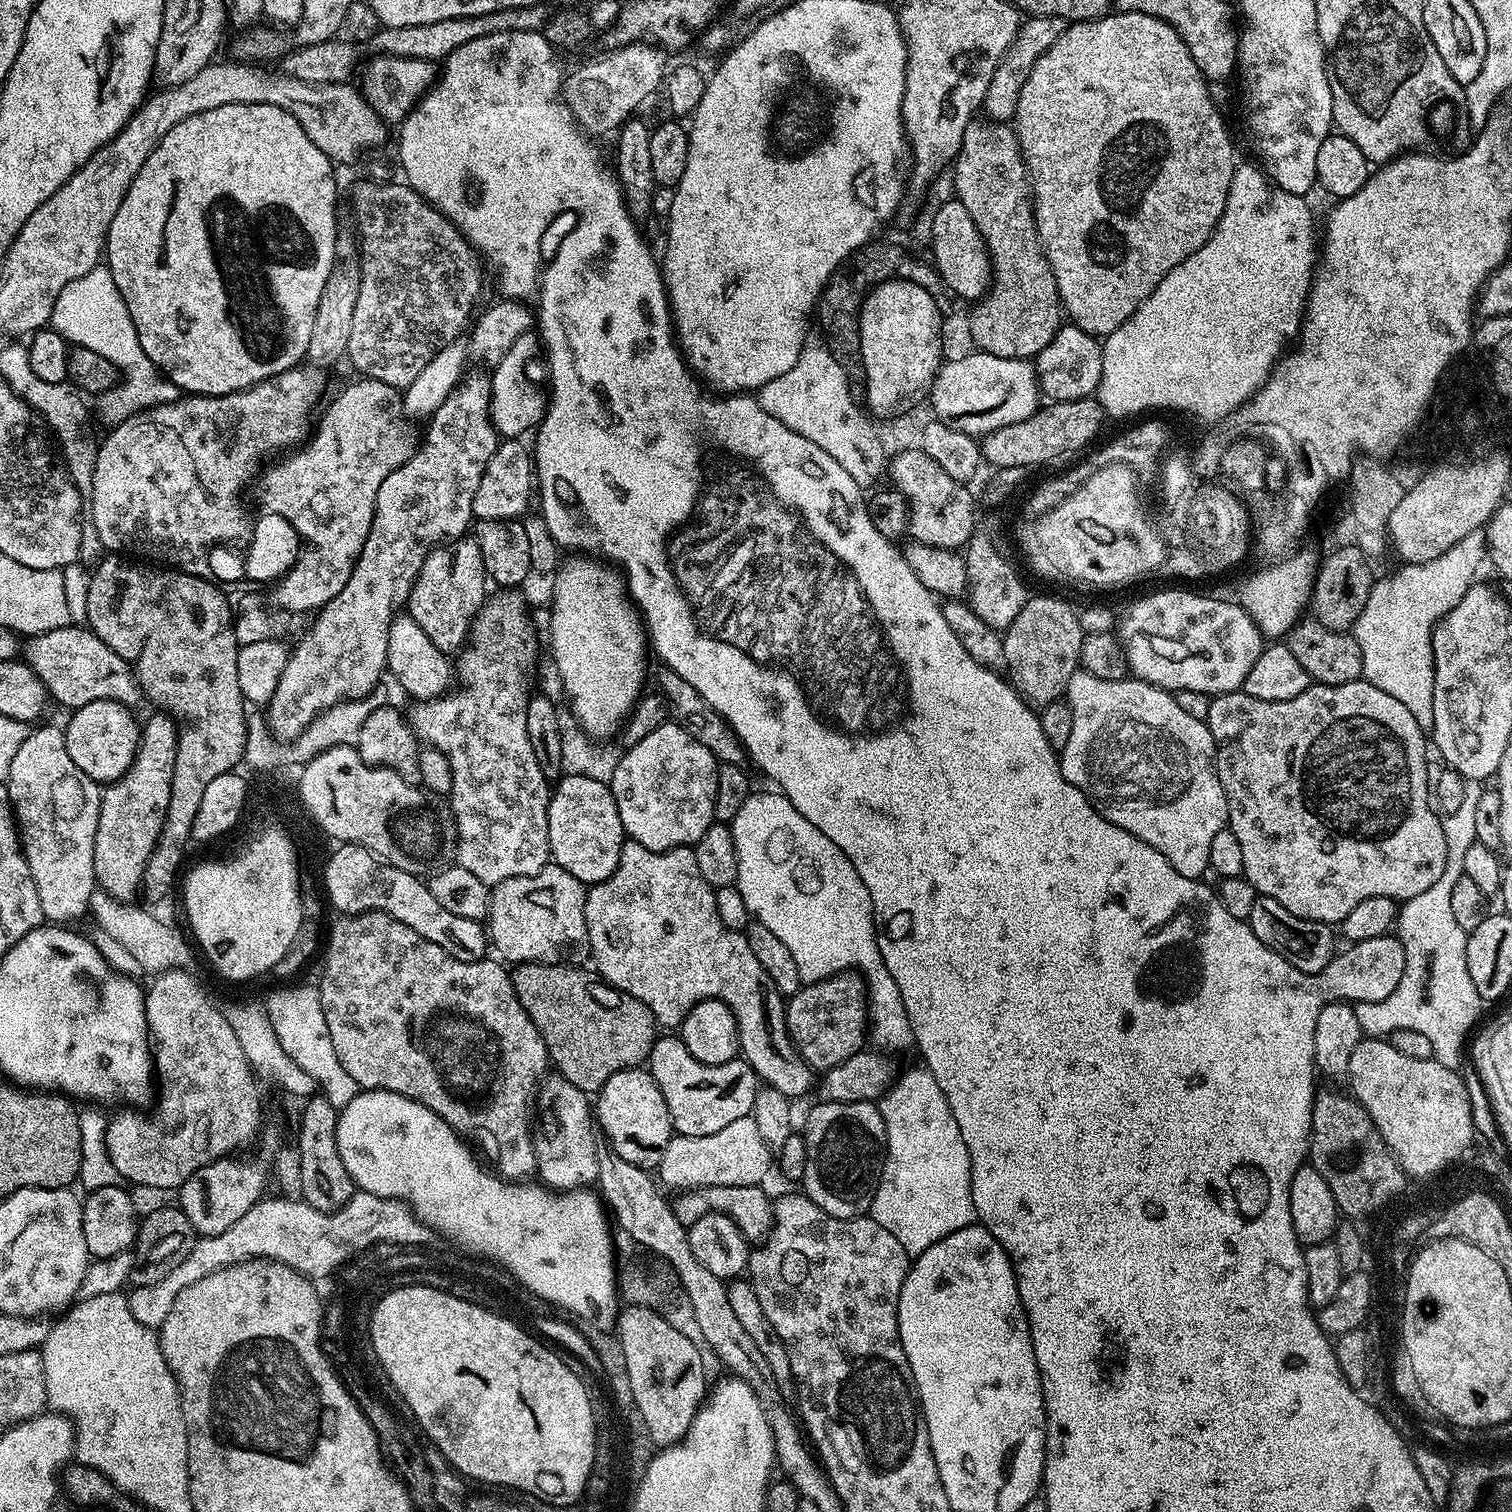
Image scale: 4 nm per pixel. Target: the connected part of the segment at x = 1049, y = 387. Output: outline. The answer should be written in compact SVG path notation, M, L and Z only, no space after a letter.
M1065 323L1054 334L1050 346L1046 346L1046 350L1034 357L1041 393L1052 402L1095 397L1102 378L1103 353L1101 341L1097 337L1086 334L1086 330L1082 330L1077 324Z

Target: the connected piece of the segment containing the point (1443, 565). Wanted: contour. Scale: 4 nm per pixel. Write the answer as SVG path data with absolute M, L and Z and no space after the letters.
M1485 527L1470 530L1438 558L1426 563L1404 564L1394 574L1379 577L1366 598L1362 614L1356 619L1354 635L1362 650L1363 679L1378 686L1378 690L1386 690L1390 698L1398 698L1425 730L1431 729L1434 718L1432 630L1475 584L1476 574L1488 556L1487 542Z

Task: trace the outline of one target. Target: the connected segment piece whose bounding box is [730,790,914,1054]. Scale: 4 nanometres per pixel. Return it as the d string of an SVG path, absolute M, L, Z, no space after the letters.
M753 791L742 802L742 810L730 822L734 834L734 850L736 851L735 888L742 894L742 902L746 902L749 917L755 923L766 926L780 939L782 946L790 950L794 962L798 966L798 974L804 984L813 984L836 976L840 972L858 970L863 976L868 994L868 1018L870 1021L870 1040L877 1049L885 1053L900 1052L903 1048L912 1048L912 1027L906 1014L906 1006L902 1002L902 994L890 978L890 970L886 970L886 962L882 962L882 954L876 941L876 923L872 920L872 903L866 885L858 878L858 870L850 866L850 858L818 826L806 822L798 810L789 802L783 792Z

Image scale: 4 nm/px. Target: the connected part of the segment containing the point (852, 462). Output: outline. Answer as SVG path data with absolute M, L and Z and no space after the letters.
M809 335L802 346L802 354L798 354L798 362L794 362L786 374L758 389L758 399L766 414L778 418L778 422L790 426L794 434L802 434L802 438L826 450L861 490L871 489L883 470L885 473L885 441L876 433L873 417L861 405L861 409L856 405L857 397L852 394L847 376L835 362L823 335Z

